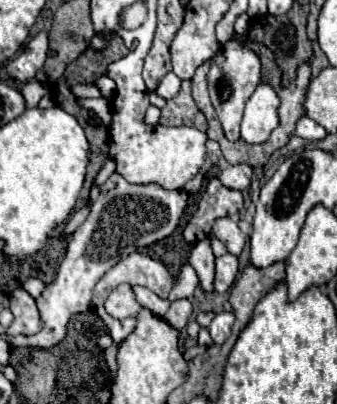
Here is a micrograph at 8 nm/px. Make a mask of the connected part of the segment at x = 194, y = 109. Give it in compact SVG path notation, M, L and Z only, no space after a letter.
M182 82L180 94L166 102L166 106L162 108L160 124L166 124L166 126L188 124L188 126L194 126L198 130L208 128L204 114L198 110L198 106L190 94L190 82Z

